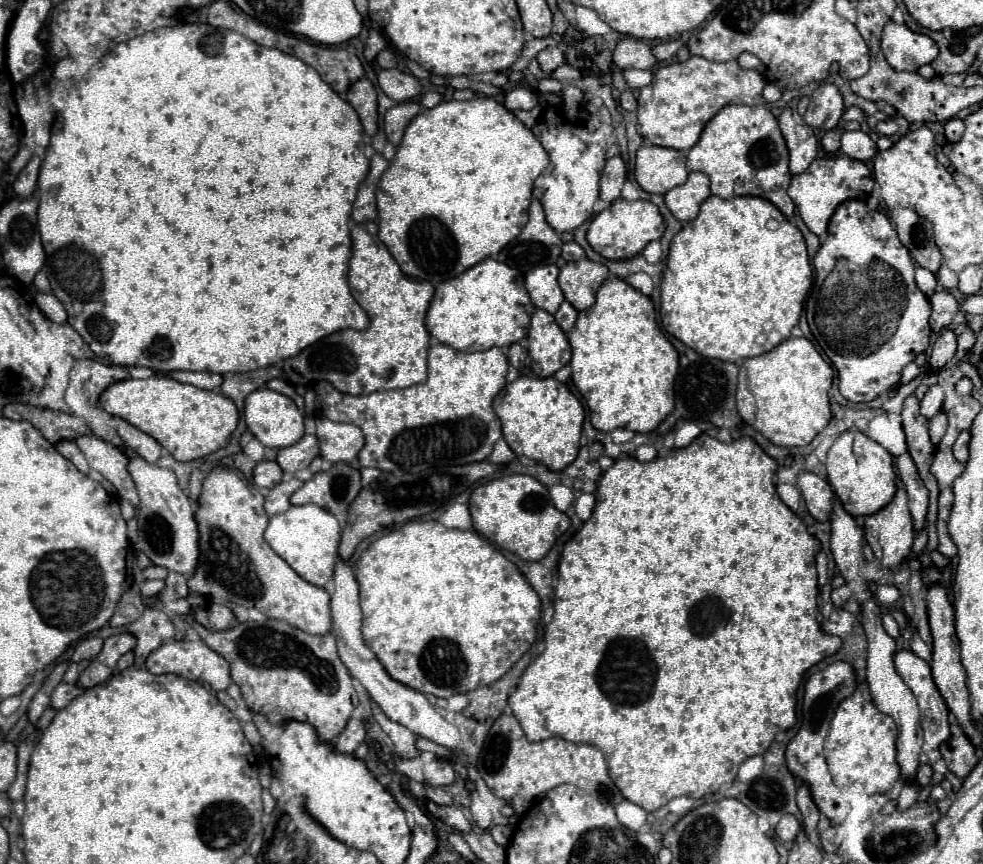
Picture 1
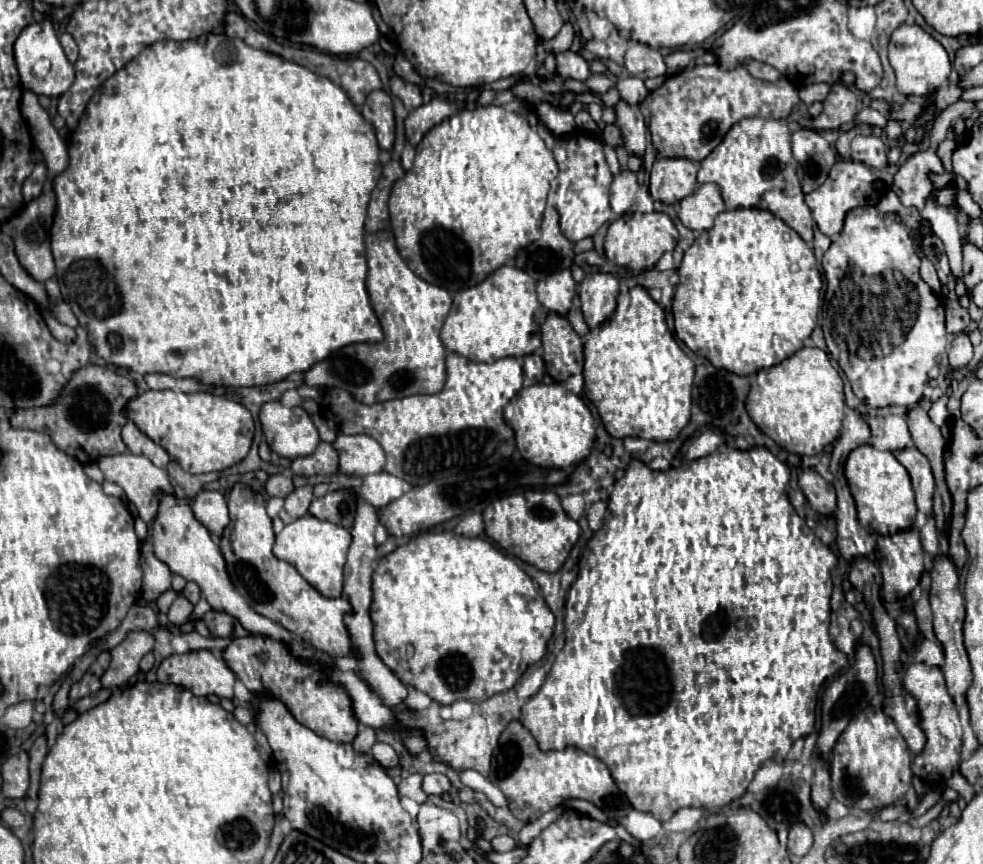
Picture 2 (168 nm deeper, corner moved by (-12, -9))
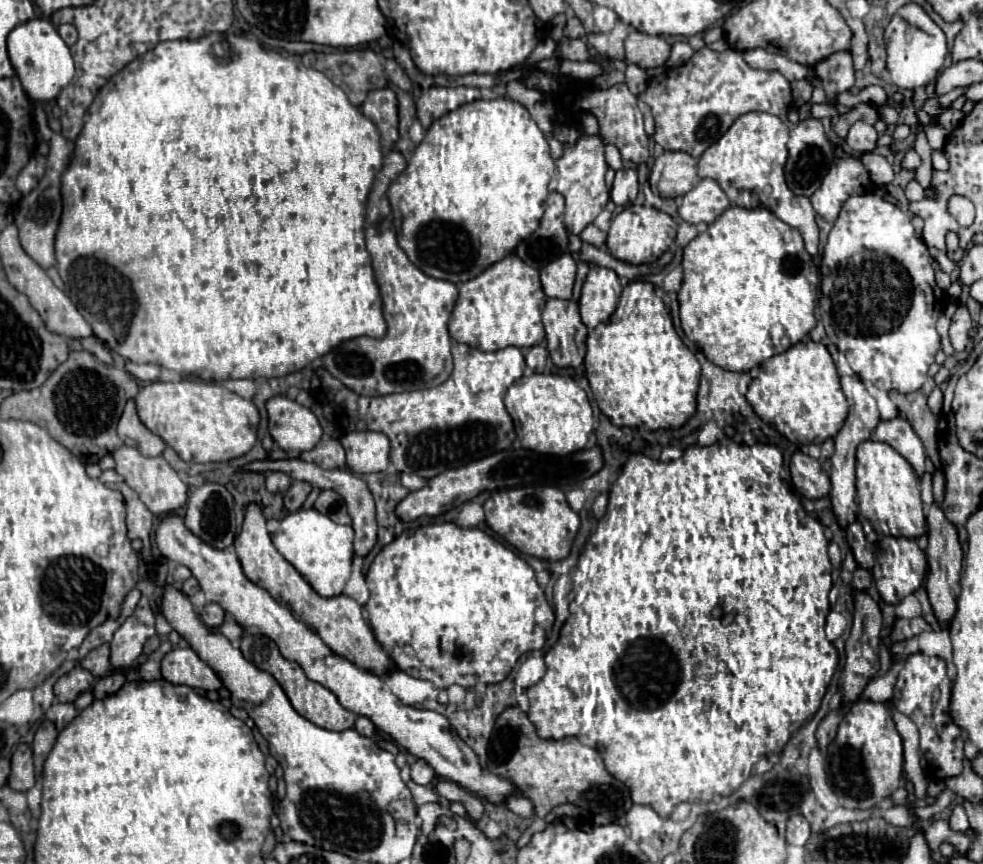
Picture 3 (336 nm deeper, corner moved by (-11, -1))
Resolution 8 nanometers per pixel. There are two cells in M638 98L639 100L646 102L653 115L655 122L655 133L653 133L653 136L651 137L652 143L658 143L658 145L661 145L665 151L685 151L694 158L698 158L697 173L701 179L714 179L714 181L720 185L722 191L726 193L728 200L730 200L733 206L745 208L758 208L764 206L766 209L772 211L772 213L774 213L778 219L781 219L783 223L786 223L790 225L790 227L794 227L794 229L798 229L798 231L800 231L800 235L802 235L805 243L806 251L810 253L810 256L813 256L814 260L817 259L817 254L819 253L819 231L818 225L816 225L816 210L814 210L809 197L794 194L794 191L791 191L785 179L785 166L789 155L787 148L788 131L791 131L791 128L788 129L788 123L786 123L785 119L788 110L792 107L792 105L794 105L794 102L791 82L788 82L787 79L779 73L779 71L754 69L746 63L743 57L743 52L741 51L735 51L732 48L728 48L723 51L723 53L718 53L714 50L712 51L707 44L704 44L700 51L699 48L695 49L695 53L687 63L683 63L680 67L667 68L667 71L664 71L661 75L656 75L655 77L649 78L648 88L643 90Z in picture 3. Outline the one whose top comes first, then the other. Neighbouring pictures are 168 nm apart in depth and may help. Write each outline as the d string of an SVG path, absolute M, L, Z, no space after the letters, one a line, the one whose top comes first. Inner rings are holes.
M707 44L700 51L696 48L687 63L667 68L661 75L649 78L648 88L638 98L646 102L653 115L655 133L651 137L652 143L658 143L665 151L685 151L694 158L699 158L707 147L716 143L740 115L760 111L786 119L788 110L794 105L791 82L779 71L754 69L746 63L743 52L728 48L718 53L712 51Z
M760 111L740 115L716 143L706 148L698 158L697 173L701 179L712 178L733 206L745 208L765 207L783 223L800 231L805 248L814 260L819 253L817 213L805 195L794 194L785 179L788 160L788 123L785 119Z

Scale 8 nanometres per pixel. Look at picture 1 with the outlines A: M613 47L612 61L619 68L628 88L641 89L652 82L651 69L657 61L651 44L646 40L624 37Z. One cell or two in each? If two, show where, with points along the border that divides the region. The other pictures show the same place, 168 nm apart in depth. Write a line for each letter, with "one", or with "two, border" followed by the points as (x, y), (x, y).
A: two, border (620, 71), (627, 67), (648, 69), (650, 71)

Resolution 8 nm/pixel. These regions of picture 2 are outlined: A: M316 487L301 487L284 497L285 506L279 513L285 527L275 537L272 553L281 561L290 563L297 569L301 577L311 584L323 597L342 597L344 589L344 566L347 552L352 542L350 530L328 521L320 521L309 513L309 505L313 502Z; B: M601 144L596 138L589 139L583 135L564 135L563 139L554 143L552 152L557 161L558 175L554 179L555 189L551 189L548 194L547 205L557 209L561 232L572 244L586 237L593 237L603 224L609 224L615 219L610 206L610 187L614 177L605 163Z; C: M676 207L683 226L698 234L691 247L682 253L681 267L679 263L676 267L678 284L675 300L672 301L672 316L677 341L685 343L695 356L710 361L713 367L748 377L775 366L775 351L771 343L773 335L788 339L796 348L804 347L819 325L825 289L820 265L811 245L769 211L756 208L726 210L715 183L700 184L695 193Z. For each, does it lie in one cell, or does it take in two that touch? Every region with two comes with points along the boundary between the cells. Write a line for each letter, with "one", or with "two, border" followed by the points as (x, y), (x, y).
A: two, border (308, 508), (305, 514), (285, 524)
B: one
C: two, border (725, 210), (714, 219), (713, 224), (708, 229), (698, 234)

